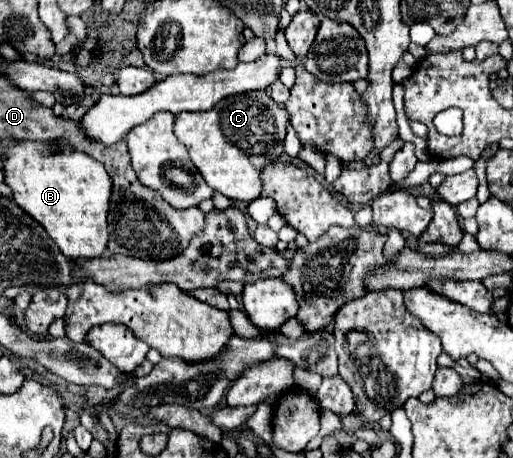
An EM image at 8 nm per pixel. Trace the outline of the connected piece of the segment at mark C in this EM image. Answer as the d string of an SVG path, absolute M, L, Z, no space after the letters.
M251 91L227 97L203 113L179 113L173 133L187 147L207 185L233 201L249 203L261 193L259 171L263 165L283 155L287 121L285 107L277 105L265 91Z

